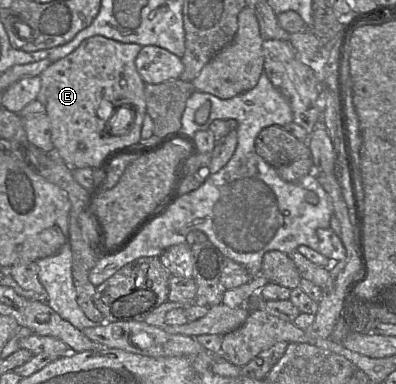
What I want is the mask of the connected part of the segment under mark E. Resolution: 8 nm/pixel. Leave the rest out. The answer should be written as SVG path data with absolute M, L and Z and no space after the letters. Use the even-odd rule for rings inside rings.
M101 35L92 36L41 73L37 100L45 106L50 119L51 138L57 156L72 169L96 169L109 151L135 145L142 139L142 125L147 114L146 83L136 67L136 58L142 47ZM125 108L132 110L131 124L127 129L114 130L113 125L119 115L125 113Z

